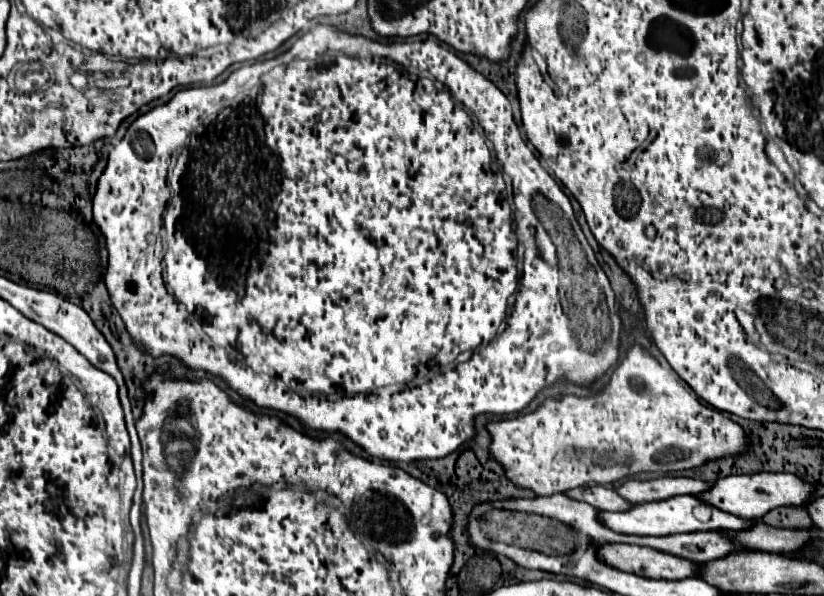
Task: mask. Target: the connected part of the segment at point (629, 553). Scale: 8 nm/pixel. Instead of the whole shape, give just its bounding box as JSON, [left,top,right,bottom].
[598,544,696,580]

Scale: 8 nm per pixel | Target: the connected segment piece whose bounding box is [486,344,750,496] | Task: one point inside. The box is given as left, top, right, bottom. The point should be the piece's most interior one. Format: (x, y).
(644, 420)

